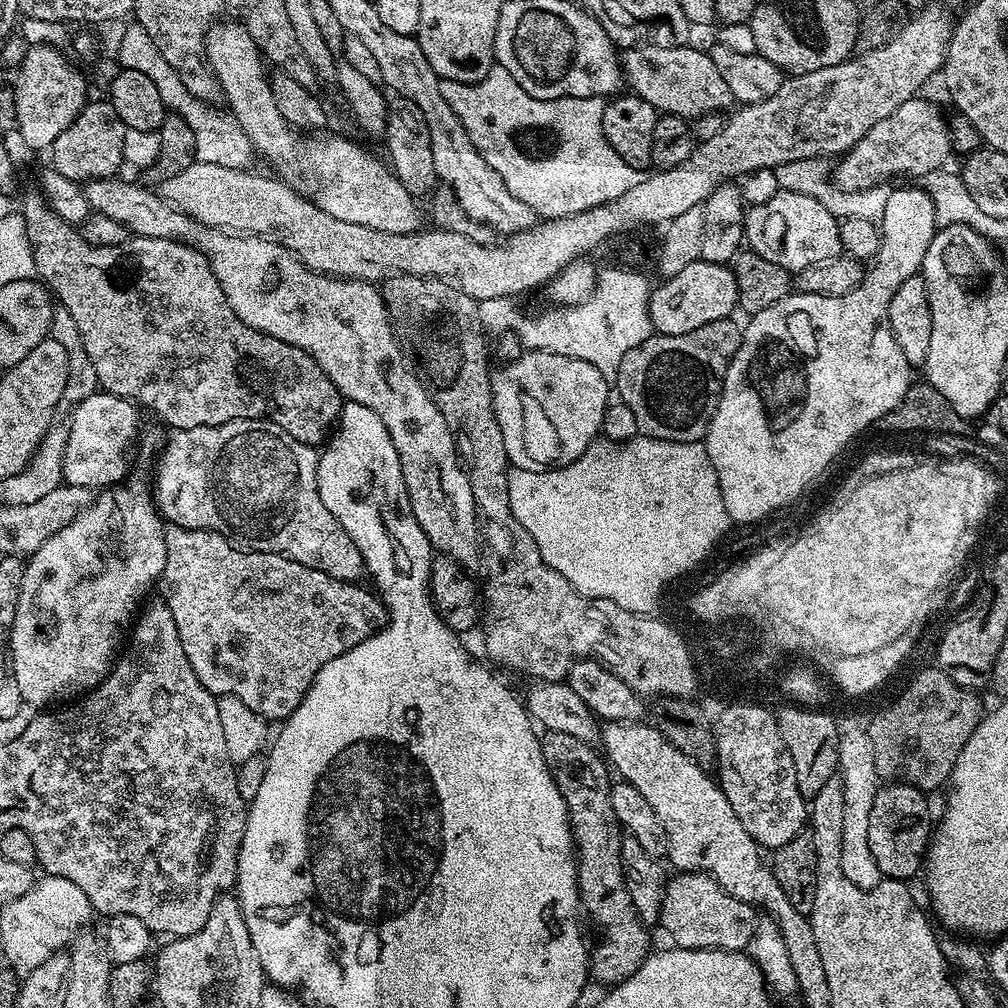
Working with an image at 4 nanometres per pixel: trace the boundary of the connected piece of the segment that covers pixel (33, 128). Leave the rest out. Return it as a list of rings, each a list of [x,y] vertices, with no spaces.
[[[32,44],[18,67],[20,77],[14,83],[16,93],[16,132],[28,148],[51,149],[54,138],[78,118],[88,96],[84,76],[59,52],[48,44]]]

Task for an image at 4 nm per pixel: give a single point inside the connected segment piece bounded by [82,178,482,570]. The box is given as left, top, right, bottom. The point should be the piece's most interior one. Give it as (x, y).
(343, 324)

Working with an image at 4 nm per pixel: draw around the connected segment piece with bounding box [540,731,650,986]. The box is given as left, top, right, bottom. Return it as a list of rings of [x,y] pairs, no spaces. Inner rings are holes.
[[[545,731],[540,741],[546,766],[566,802],[568,821],[572,827],[572,842],[576,858],[576,884],[580,888],[581,905],[600,927],[601,940],[590,952],[590,976],[597,984],[615,986],[636,972],[650,954],[649,925],[638,918],[631,902],[619,850],[622,829],[610,806],[613,781],[608,780],[610,768],[605,757],[593,745],[574,738],[574,734]]]

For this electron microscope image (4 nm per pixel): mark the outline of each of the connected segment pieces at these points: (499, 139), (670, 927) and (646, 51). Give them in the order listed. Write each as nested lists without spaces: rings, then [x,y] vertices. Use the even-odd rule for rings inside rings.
[[[490,74],[473,84],[441,80],[440,89],[454,114],[458,114],[466,134],[470,134],[470,142],[474,142],[477,152],[482,152],[486,162],[494,166],[502,182],[506,182],[506,190],[510,190],[514,198],[526,202],[537,217],[553,220],[578,214],[620,198],[626,190],[644,180],[645,173],[622,162],[606,142],[602,130],[605,101],[599,96],[576,98],[576,102],[570,102],[570,110],[566,112],[548,112],[546,118],[532,118],[528,108],[526,112],[518,112],[518,102],[510,106],[506,98],[496,98],[496,84]],[[532,124],[555,128],[560,133],[560,149],[546,158],[520,156],[512,144],[511,134],[516,128],[531,127]]]
[[[680,872],[667,881],[658,924],[668,931],[668,936],[672,939],[669,941],[677,948],[721,948],[742,952],[751,945],[757,923],[757,909],[749,901],[734,898],[726,890],[722,890],[719,882],[707,872]]]
[[[647,42],[639,45],[641,48],[632,48],[622,56],[622,76],[635,95],[641,96],[650,106],[656,108],[657,113],[670,116],[683,116],[695,118],[711,112],[724,112],[733,107],[734,101],[730,92],[730,86],[726,86],[718,66],[714,66],[711,55],[707,51],[699,52],[693,46],[683,48],[667,48]]]

